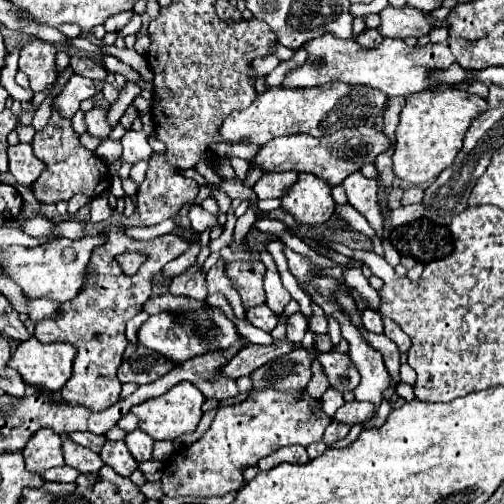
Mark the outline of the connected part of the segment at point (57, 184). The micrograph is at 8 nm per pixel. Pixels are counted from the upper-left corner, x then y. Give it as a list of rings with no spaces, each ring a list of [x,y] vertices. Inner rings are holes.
[[[57,111],[51,113],[49,123],[41,131],[35,133],[35,139],[31,145],[33,145],[35,155],[45,163],[45,171],[31,187],[37,201],[57,203],[57,201],[69,201],[77,193],[85,193],[89,197],[95,197],[99,193],[109,191],[111,175],[107,169],[107,163],[103,159],[99,159],[93,151],[87,151],[81,145],[79,135],[71,127],[71,119],[63,117],[61,113],[57,113]],[[99,183],[101,183],[101,191],[99,191]]]

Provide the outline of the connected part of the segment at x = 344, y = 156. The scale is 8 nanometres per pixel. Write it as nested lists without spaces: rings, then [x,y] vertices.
[[[353,127],[353,129],[341,129],[329,137],[307,137],[303,133],[289,135],[289,137],[277,137],[277,141],[269,141],[269,145],[263,145],[257,153],[253,165],[263,167],[263,171],[297,171],[297,173],[313,173],[319,179],[327,181],[331,187],[343,183],[343,179],[355,171],[361,169],[365,163],[373,163],[379,153],[391,149],[391,139],[375,129],[375,127]]]

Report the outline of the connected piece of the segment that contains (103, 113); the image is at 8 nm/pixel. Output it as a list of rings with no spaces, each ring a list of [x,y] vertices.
[[[93,107],[89,113],[87,113],[87,129],[93,137],[109,137],[111,133],[111,123],[107,121],[107,107]]]

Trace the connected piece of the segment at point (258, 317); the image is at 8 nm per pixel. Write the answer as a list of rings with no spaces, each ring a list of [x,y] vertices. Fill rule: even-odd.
[[[257,305],[253,309],[247,309],[245,319],[263,331],[271,331],[277,325],[277,315],[267,305]]]

